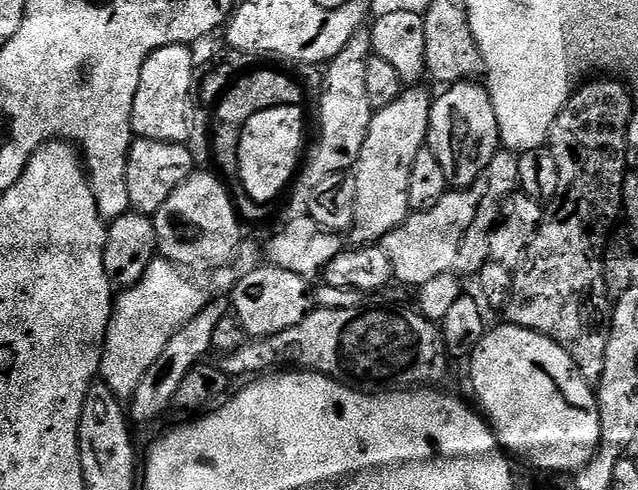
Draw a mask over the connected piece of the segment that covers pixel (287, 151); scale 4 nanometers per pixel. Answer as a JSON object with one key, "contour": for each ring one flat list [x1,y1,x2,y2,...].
{"contour":[[274,105,269,109,258,111,245,123,240,136,240,150,236,157,240,160,239,184,246,187,250,199,269,203,268,201,274,200,291,183,292,177,294,181,297,176,298,166,302,161,300,148,304,145,304,113,302,110,300,105]]}

